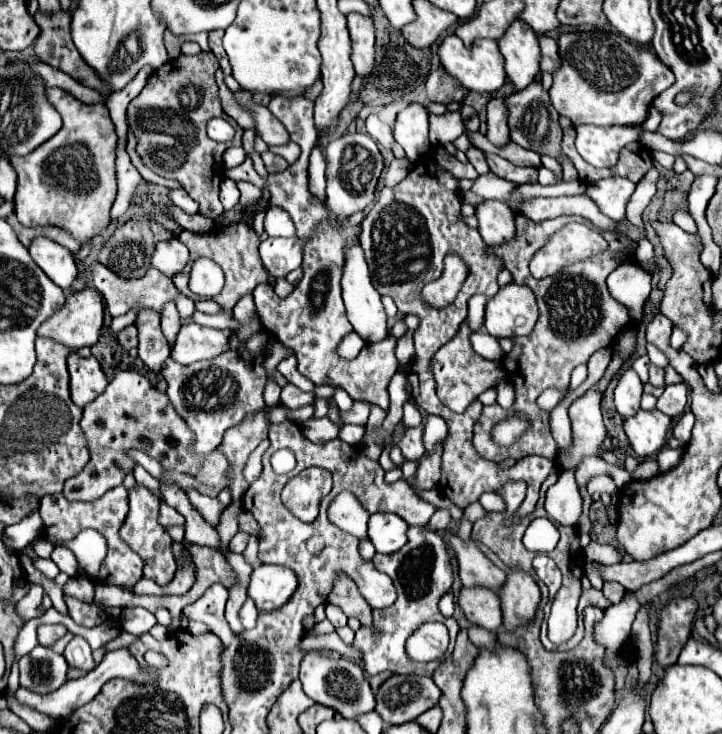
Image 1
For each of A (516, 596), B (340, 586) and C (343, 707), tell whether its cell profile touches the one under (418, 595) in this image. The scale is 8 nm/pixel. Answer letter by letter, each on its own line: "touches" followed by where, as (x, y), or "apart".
A: apart
B: touches (372, 621)
C: touches (364, 671)

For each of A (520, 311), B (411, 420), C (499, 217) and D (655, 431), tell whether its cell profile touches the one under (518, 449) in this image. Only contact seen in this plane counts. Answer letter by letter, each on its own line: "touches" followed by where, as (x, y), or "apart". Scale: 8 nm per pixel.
A: touches (536, 304)
B: apart
C: touches (508, 241)
D: apart

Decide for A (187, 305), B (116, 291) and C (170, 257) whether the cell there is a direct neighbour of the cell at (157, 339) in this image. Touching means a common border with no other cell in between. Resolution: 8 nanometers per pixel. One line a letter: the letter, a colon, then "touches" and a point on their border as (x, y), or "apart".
A: apart
B: touches (150, 307)
C: apart

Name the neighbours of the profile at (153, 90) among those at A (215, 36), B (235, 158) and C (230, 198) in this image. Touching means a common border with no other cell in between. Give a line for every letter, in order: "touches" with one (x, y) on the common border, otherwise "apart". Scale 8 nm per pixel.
A: touches (216, 58)
B: touches (223, 154)
C: touches (219, 195)

